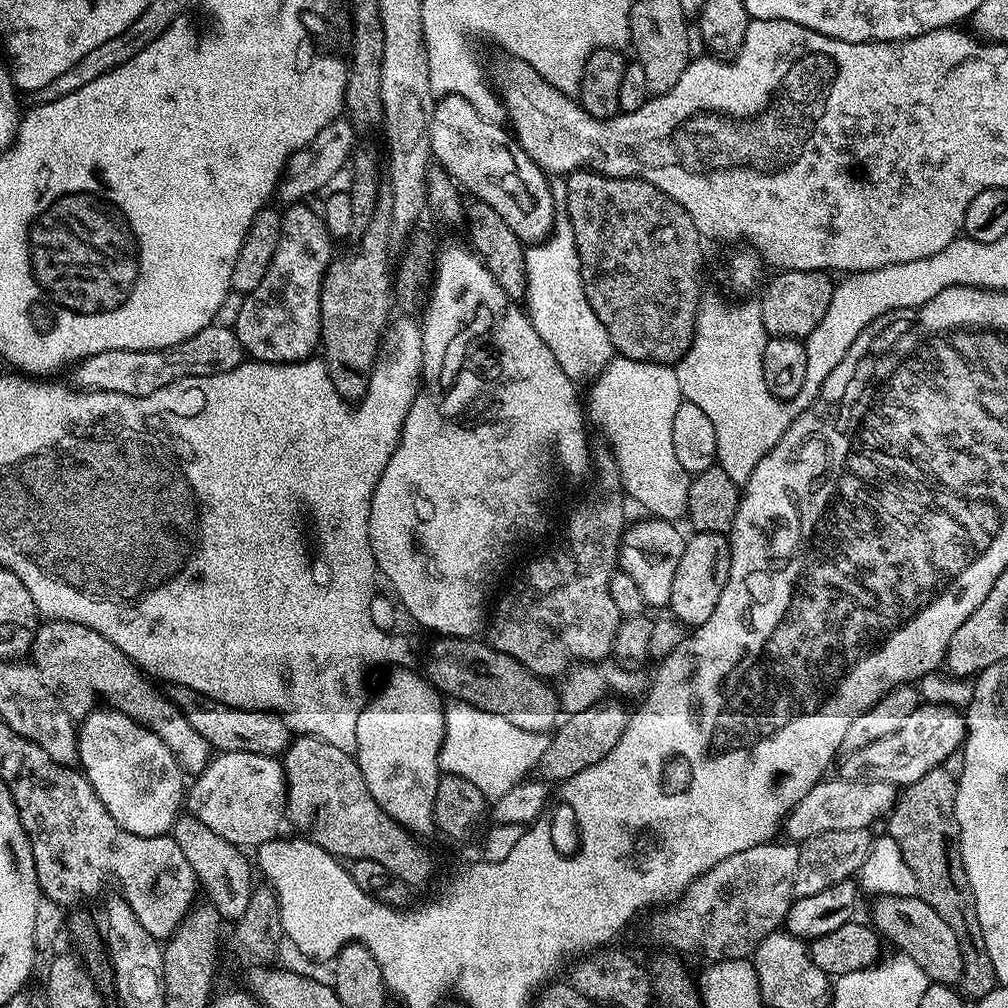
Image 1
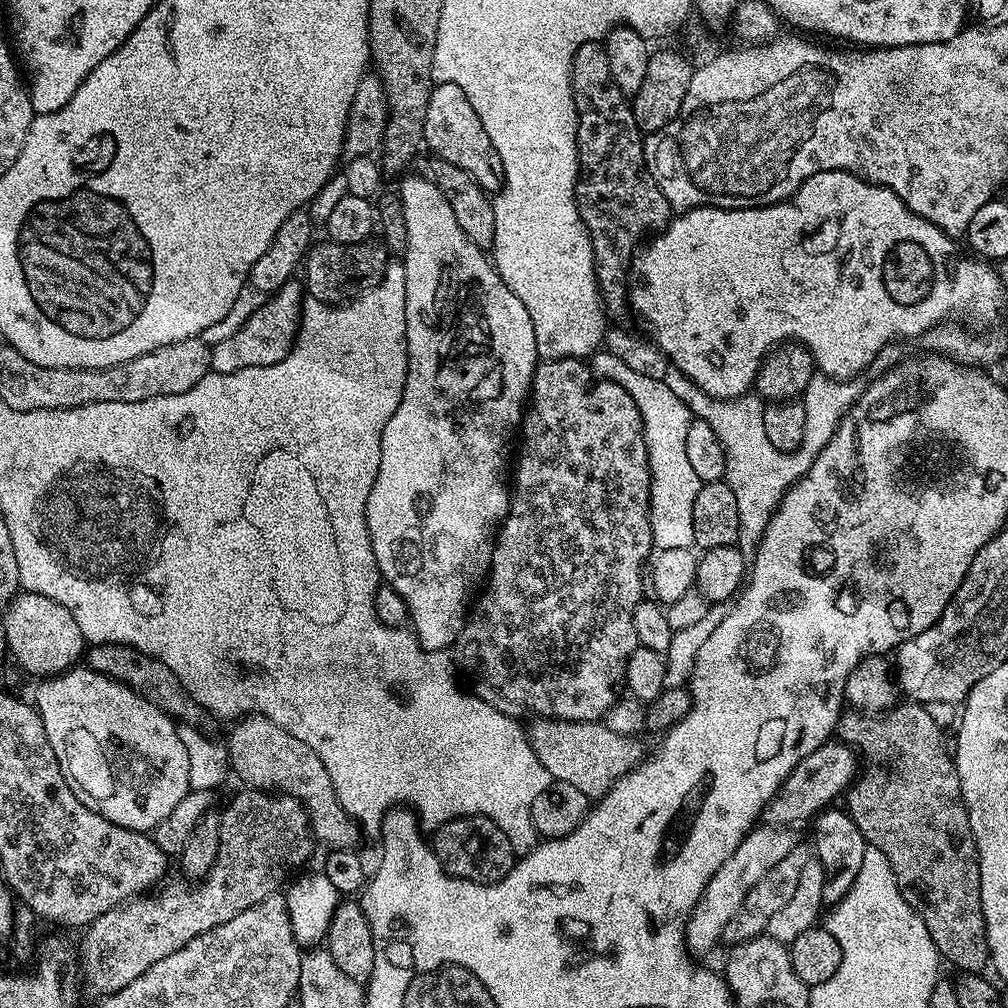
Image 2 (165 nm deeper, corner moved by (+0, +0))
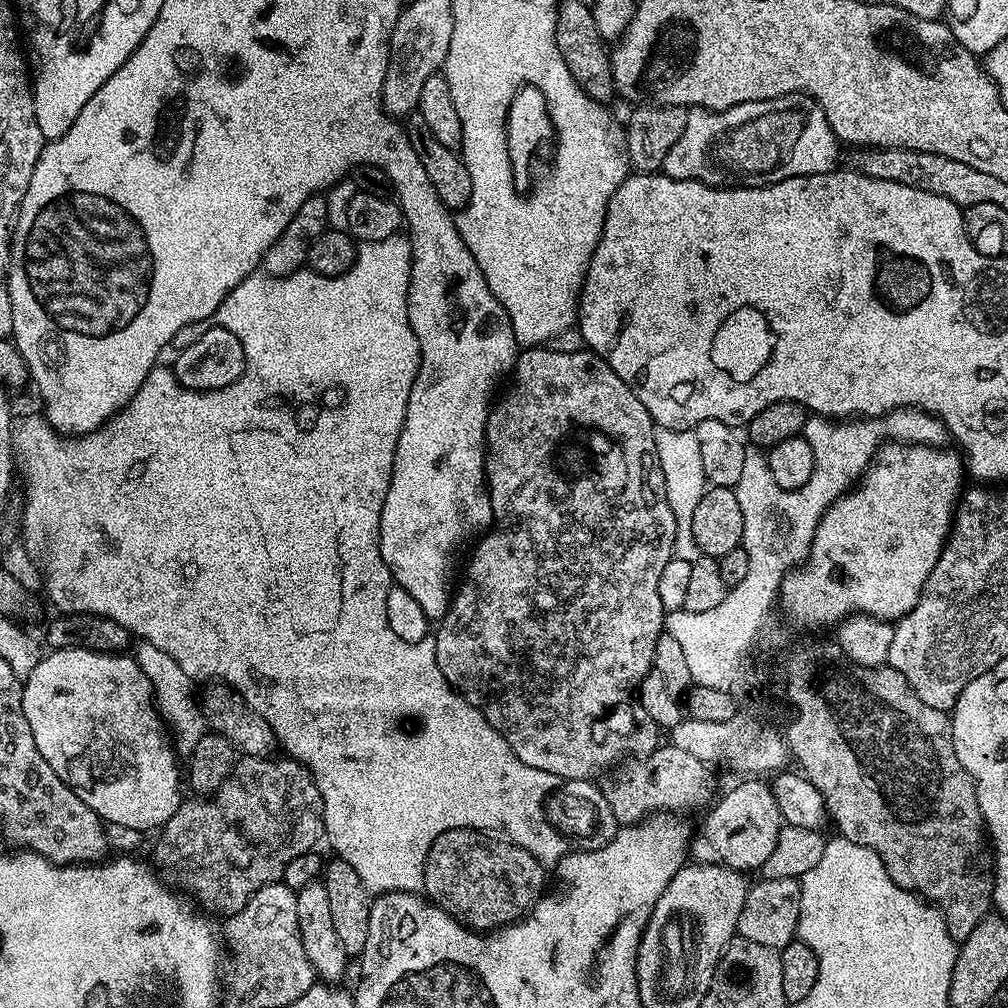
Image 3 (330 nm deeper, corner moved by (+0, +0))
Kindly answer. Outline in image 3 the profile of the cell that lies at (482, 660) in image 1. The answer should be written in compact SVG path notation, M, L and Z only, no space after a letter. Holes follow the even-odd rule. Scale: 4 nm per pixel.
M670 742L661 743L659 748L639 758L629 759L620 770L612 785L603 789L620 826L641 823L653 814L684 814L680 812L694 807L712 792L713 769L694 758L694 754L678 750L678 746Z

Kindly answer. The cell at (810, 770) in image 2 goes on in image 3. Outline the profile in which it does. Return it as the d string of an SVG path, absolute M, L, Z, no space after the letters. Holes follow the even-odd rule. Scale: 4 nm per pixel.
M744 778L740 785L737 788L732 788L728 793L725 794L724 797L721 798L720 801L717 802L716 805L713 806L712 809L708 812L708 817L704 820L704 825L699 829L698 827L695 829L694 835L690 841L690 856L693 861L697 864L721 864L722 866L726 866L727 868L735 868L738 872L743 872L745 874L751 873L751 868L756 868L756 870L763 869L764 863L766 862L766 858L770 858L770 854L774 854L774 850L780 845L780 833L782 831L782 817L780 815L780 811L778 810L778 802L774 798L774 794L772 793L772 785L771 783L765 782L763 784L760 780L748 780L752 778Z

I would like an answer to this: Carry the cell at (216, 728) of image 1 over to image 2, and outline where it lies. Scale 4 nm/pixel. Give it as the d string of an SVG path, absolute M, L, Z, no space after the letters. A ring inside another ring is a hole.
M125 644L91 645L85 653L84 662L96 673L102 673L103 676L133 689L179 723L199 725L200 720L206 716L203 706L185 690L170 666L138 651L137 648L127 647Z

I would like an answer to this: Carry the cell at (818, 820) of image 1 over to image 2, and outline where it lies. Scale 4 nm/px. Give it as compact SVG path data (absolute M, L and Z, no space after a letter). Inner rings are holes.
M753 827L738 846L738 850L734 850L734 854L730 854L730 858L726 858L726 862L722 862L720 869L708 880L706 890L694 906L692 915L688 918L688 926L684 930L689 953L697 957L704 956L716 943L721 943L730 918L742 906L746 894L750 894L750 890L758 886L758 882L762 882L762 878L766 878L766 874L770 874L770 870L774 870L774 866L778 866L782 858L786 858L797 848L798 840L791 827L760 827Z

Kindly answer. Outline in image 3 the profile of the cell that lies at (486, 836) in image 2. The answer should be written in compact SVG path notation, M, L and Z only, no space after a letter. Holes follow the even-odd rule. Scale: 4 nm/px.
M455 828L443 832L434 842L434 846L430 846L430 854L424 867L422 892L431 903L450 914L465 928L495 930L503 928L505 924L523 920L532 911L546 888L544 872L545 865L538 863L534 854L522 850L522 846L513 844L511 840L477 832L475 828Z

